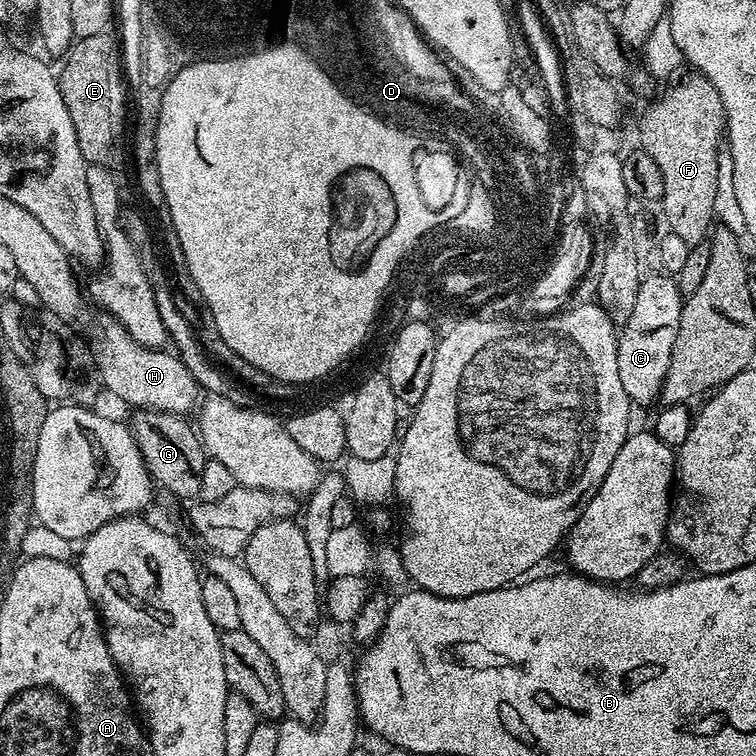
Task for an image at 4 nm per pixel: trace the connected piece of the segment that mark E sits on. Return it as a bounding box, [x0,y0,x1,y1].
[58,32,130,165]

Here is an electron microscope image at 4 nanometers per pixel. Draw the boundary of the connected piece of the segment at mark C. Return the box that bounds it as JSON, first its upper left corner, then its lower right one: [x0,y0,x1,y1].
[616,274,684,406]

